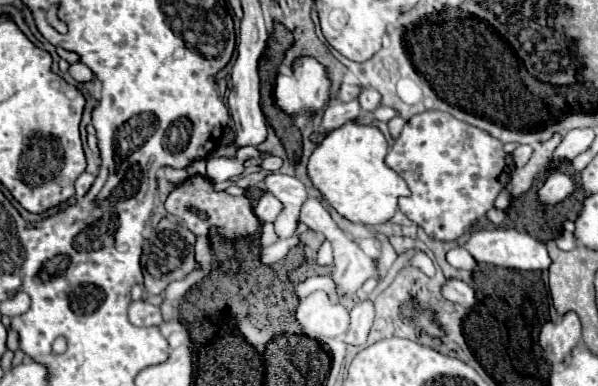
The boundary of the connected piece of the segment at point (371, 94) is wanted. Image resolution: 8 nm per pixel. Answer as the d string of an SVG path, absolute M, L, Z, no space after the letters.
M362 88L360 96L358 96L358 102L360 102L362 110L370 112L380 104L380 94L376 90L372 90L372 88Z

